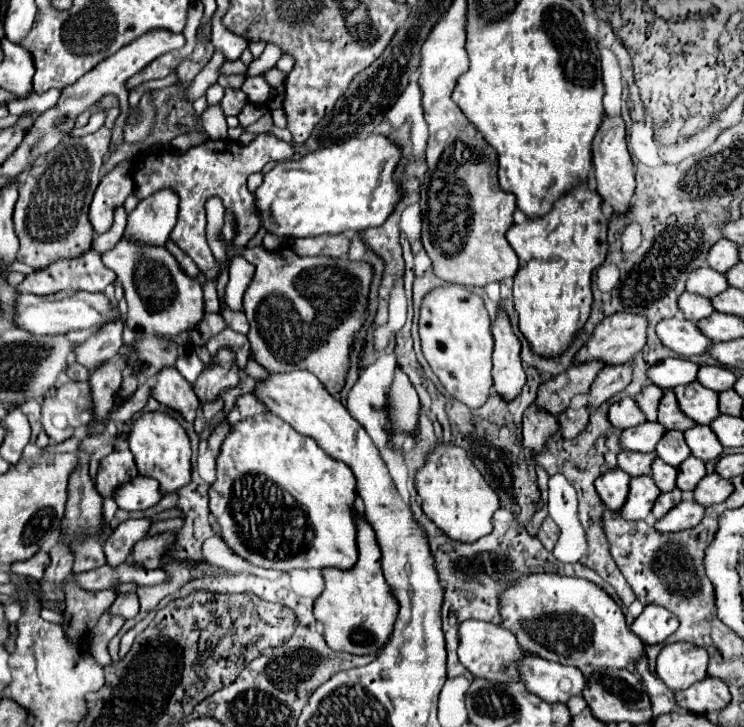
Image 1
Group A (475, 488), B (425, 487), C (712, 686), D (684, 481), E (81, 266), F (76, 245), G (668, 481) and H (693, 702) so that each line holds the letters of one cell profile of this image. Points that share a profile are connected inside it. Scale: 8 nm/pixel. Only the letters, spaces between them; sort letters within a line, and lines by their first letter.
A B
C H
D
E
F
G

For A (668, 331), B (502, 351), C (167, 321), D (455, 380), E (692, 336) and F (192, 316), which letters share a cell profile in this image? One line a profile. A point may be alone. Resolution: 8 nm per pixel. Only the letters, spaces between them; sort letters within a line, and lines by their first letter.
A E
B
C F
D

